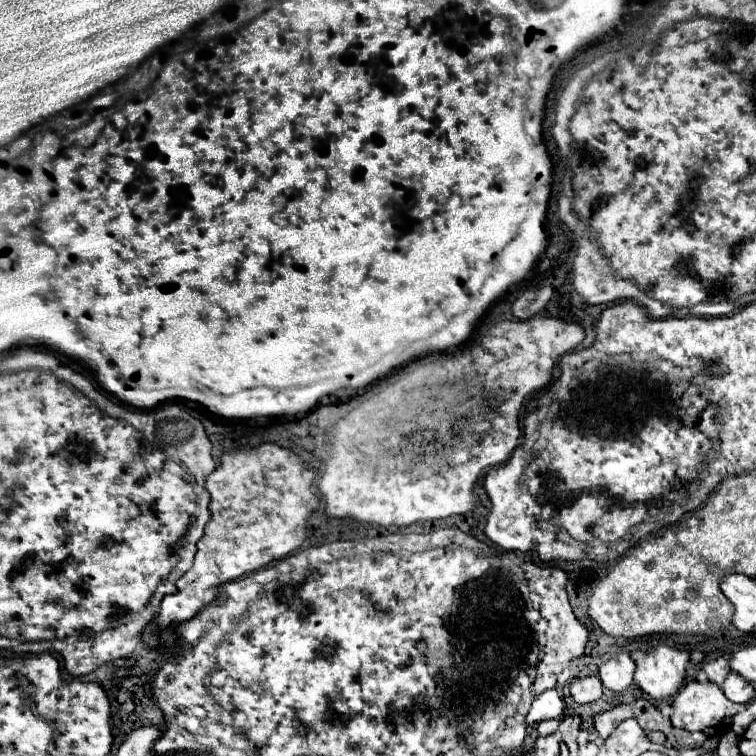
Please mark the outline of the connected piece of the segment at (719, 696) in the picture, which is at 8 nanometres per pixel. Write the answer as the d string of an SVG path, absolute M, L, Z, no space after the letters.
M688 681L680 687L680 691L674 695L672 699L672 725L686 729L686 731L702 731L706 735L722 735L724 731L728 731L728 725L724 725L724 721L728 721L732 715L736 715L738 711L744 711L744 705L732 703L724 691L712 683L712 681Z

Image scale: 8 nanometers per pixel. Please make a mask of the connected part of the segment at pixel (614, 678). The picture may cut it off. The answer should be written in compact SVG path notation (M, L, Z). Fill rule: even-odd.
M618 653L616 657L604 661L600 665L600 681L606 689L610 691L624 691L632 679L634 679L634 669L636 669L636 663L632 661L630 653Z

